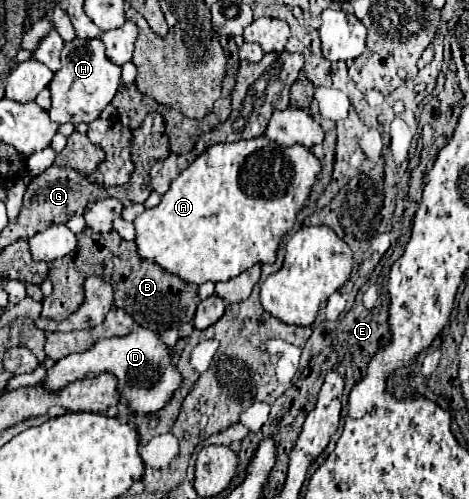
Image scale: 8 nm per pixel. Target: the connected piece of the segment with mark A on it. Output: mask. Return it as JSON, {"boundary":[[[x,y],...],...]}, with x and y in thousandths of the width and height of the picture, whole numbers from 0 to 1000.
{"boundary":[[[569,273],[497,289],[458,289],[420,313],[416,325],[369,361],[339,413],[292,433],[284,449],[292,461],[288,489],[296,509],[412,569],[433,569],[441,561],[480,565],[544,529],[582,529],[599,477],[625,457],[638,421],[655,409],[659,389],[680,361],[680,349],[684,325],[642,289],[603,297],[582,289]]]}

